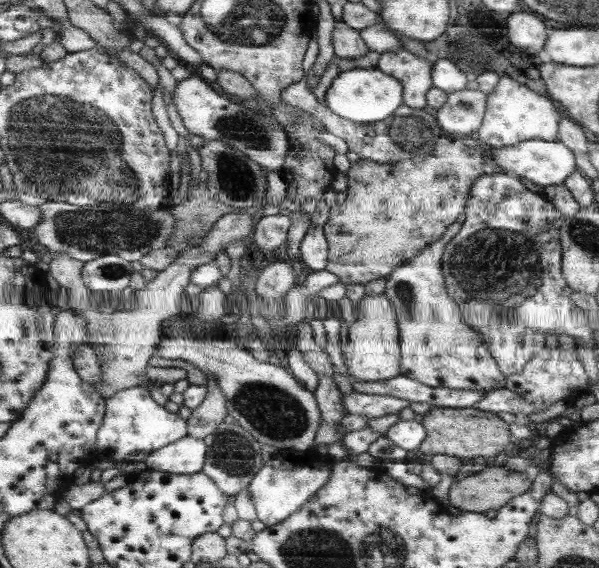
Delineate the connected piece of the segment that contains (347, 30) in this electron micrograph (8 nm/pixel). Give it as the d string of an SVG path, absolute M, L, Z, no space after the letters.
M342 21L334 23L335 56L343 60L356 60L371 50L359 30Z

